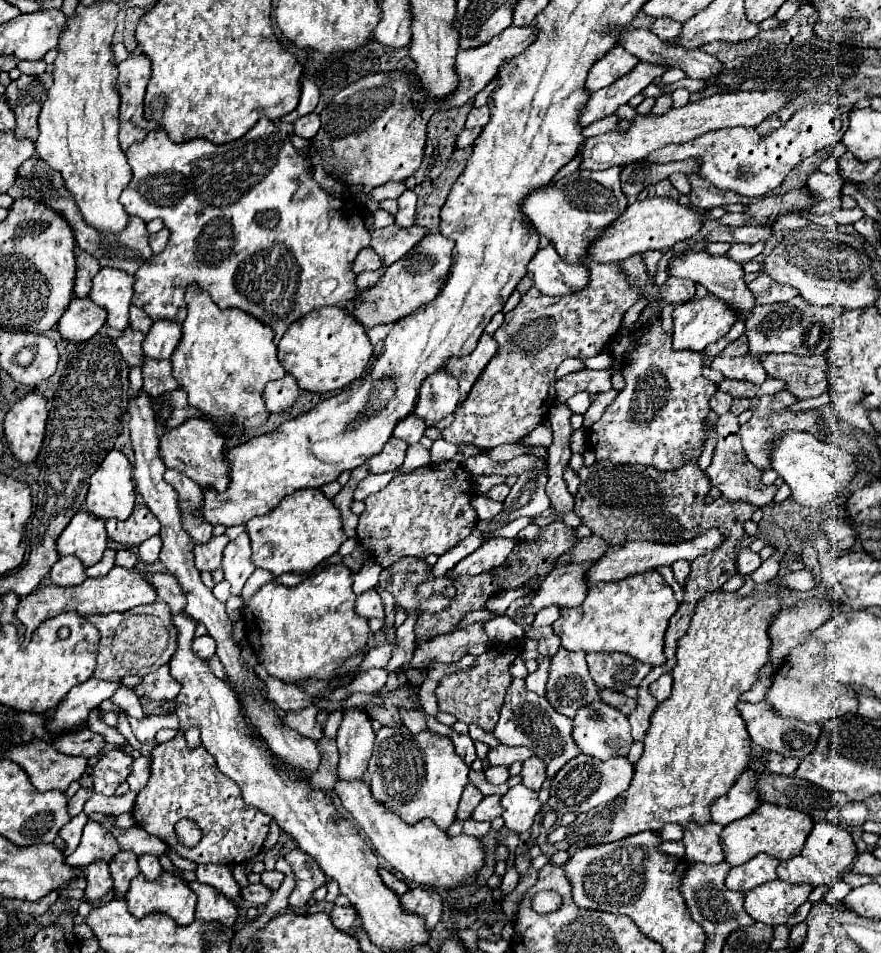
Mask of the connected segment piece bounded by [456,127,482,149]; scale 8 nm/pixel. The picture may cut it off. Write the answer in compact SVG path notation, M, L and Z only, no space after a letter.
M474 127L474 129L464 129L462 133L460 133L460 137L458 137L458 147L460 149L464 149L464 147L470 147L474 141L476 141L476 137L482 133L482 127Z

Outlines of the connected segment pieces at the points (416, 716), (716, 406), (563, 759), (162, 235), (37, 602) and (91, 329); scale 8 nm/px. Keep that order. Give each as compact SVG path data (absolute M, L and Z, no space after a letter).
M400 711L402 715L402 721L404 721L404 725L410 729L410 731L420 731L420 729L426 729L426 715L424 713L420 713L420 711Z
M716 391L716 393L710 397L710 407L712 407L718 415L724 415L726 411L730 411L730 403L732 403L732 395L726 393L726 391Z
M514 679L512 685L508 687L506 701L500 711L500 719L494 729L494 735L502 745L510 745L510 747L526 745L534 749L534 753L540 759L546 761L546 779L542 786L548 790L551 788L551 780L556 775L556 771L564 767L574 755L578 755L578 747L574 747L574 741L570 739L570 719L554 711L548 699L528 691L524 679Z
M164 229L158 231L158 233L154 233L154 235L150 235L150 249L154 251L154 255L162 253L164 247L166 247L166 243L168 243L168 233Z
M114 567L108 575L104 577L96 577L96 579L86 579L84 583L76 585L76 587L58 587L58 585L50 585L50 587L42 587L32 591L28 597L22 597L22 601L16 607L16 617L20 623L24 623L26 627L26 637L30 637L34 633L34 629L44 623L50 617L56 617L58 613L64 611L76 611L78 615L106 615L112 611L128 611L136 605L144 605L144 603L152 603L154 601L154 589L152 585L146 581L146 577L142 573L138 573L136 569L124 569L124 567Z
M76 297L58 321L58 331L68 341L88 341L106 323L106 317L108 313L104 311L104 307L98 307L90 297Z

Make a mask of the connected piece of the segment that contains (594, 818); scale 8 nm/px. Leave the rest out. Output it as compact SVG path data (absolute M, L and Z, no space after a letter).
M710 591L698 601L688 635L678 643L678 663L672 671L672 695L658 703L650 717L650 727L644 737L644 753L636 763L630 789L616 799L590 809L588 813L580 813L578 819L568 827L570 833L566 841L570 843L570 849L612 843L640 831L656 831L666 823L678 823L680 827L686 827L690 823L704 825L712 821L710 805L722 797L738 773L748 767L752 743L746 735L746 725L738 715L736 705L740 701L740 693L748 691L756 683L760 667L764 667L768 661L768 627L778 611L780 599L766 595L748 595L736 599L734 593Z

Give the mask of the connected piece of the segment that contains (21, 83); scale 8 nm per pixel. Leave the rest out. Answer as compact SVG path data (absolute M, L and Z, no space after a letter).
M42 73L38 77L34 75L22 75L20 79L12 81L6 87L4 99L8 107L16 115L16 137L18 139L38 139L38 111L42 109L42 103L46 99L46 91L52 83L50 73Z

